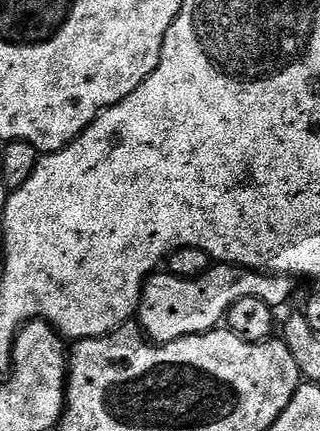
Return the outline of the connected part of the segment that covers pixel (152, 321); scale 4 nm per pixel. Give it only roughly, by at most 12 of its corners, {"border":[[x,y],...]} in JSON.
{"border":[[221,262],[143,281],[136,313],[167,344],[213,331],[241,298],[271,307],[293,277]]}

